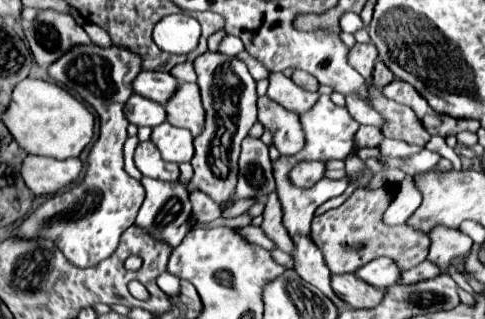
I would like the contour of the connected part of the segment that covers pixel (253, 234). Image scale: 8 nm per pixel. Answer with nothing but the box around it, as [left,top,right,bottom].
[233,226,275,250]

